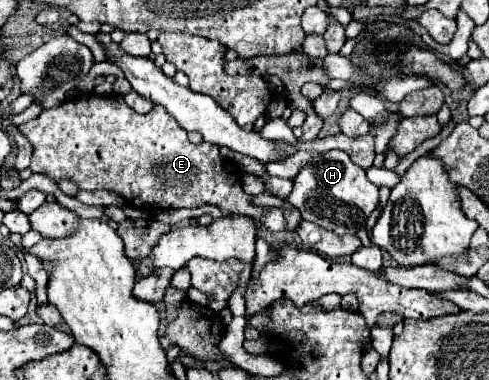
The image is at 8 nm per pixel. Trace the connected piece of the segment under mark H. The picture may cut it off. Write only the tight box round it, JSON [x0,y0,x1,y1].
[287,150,379,236]

